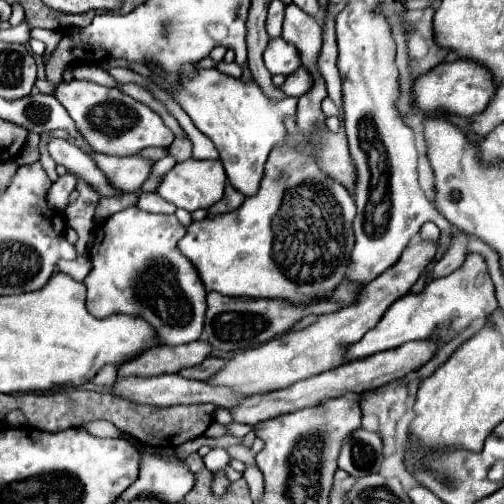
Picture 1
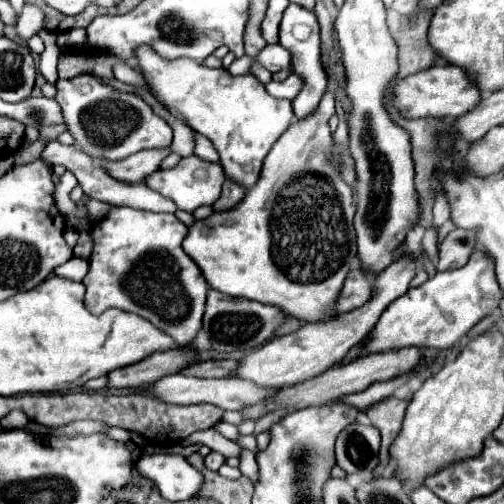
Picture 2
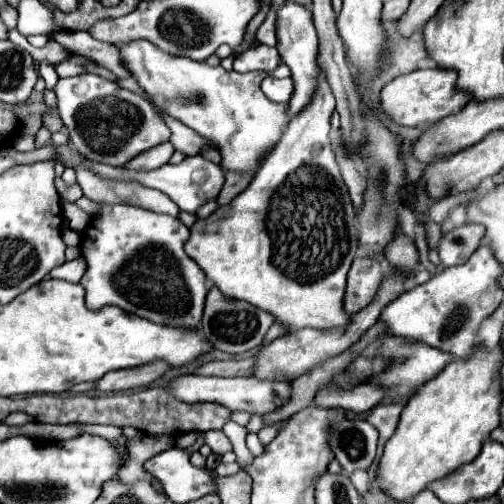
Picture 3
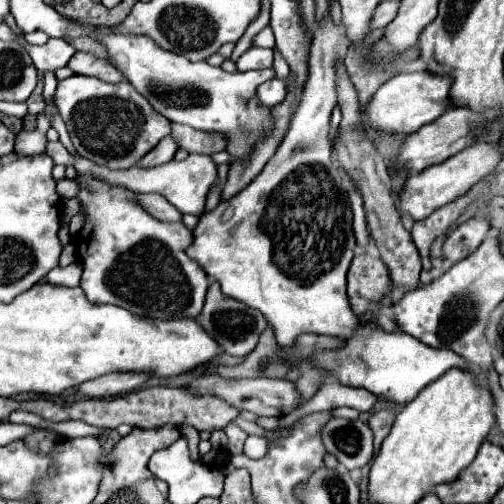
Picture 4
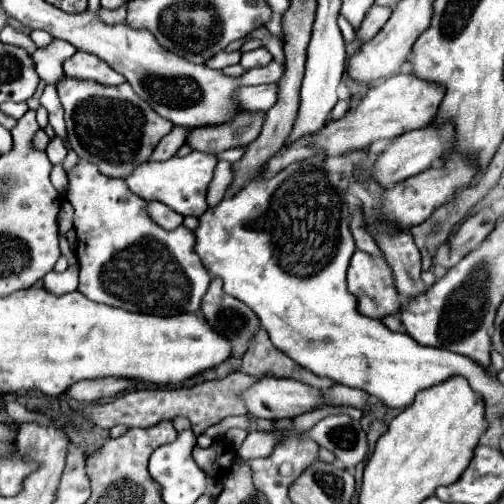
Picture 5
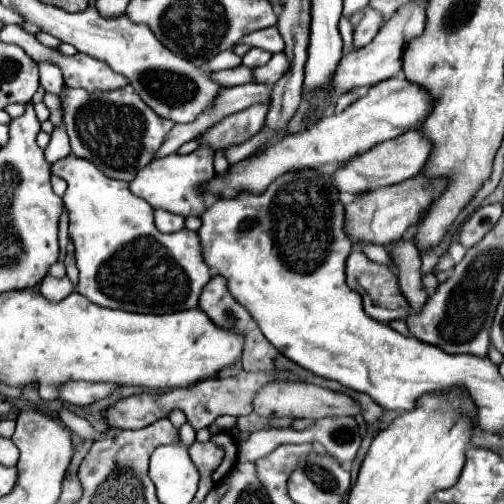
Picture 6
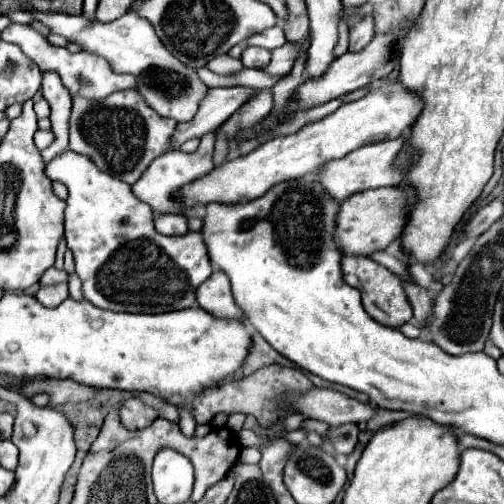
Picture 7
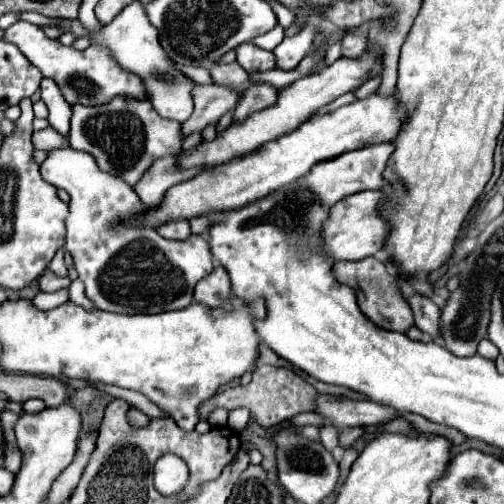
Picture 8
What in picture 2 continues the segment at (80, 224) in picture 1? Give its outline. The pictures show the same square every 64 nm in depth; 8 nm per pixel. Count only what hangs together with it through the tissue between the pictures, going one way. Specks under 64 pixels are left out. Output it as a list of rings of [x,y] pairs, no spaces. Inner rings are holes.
[[[80,230],[80,240],[78,244],[74,246],[74,256],[80,256],[80,258],[88,258],[92,252],[92,238],[86,230]]]

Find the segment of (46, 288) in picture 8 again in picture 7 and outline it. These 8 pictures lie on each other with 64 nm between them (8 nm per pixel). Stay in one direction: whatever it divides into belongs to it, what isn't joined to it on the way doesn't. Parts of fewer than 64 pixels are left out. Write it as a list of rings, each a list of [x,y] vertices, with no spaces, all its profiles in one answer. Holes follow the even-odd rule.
[[[50,267],[40,279],[40,284],[42,286],[45,285],[55,285],[59,283],[67,283],[68,282],[68,274],[65,270],[58,270],[55,267]]]

